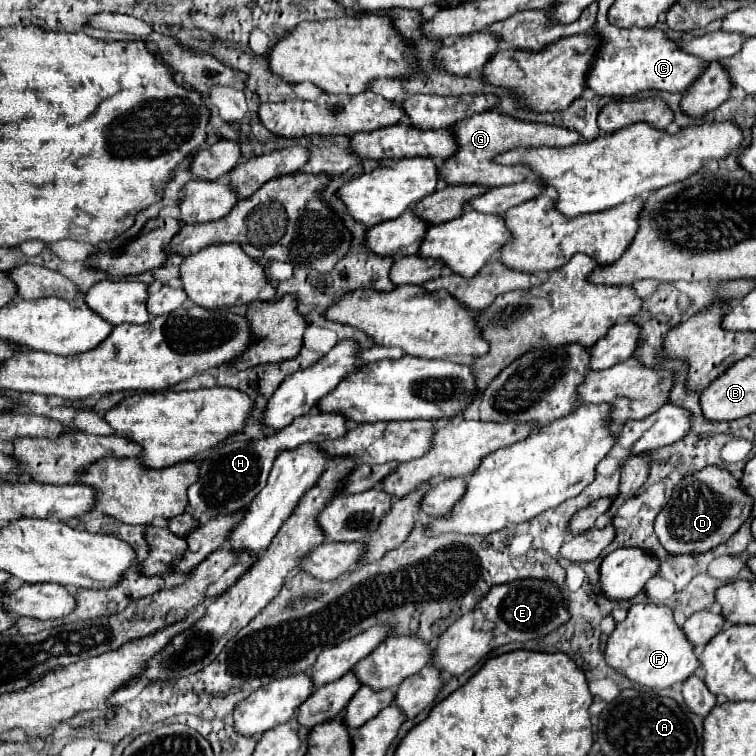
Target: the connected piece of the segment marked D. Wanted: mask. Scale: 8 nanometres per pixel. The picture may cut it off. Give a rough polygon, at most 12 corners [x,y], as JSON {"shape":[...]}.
{"shape":[[725,468],[685,476],[657,514],[671,554],[727,542],[753,500]]}

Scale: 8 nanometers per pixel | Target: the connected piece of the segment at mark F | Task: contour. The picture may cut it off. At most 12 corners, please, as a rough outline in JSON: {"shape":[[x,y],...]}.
{"shape":[[633,604],[605,660],[649,688],[701,666],[673,608]]}

